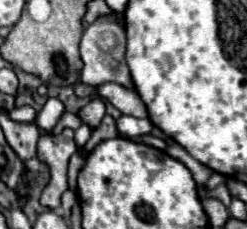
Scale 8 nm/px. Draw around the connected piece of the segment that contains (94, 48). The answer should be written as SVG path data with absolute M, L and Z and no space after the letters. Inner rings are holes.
M102 17L102 19L98 19L96 23L92 23L84 29L84 35L82 35L82 41L80 41L80 55L82 55L82 61L84 61L84 67L82 67L82 73L80 73L82 83L98 87L102 83L114 82L126 88L133 87L125 59L125 34L125 27L122 27L112 17Z

